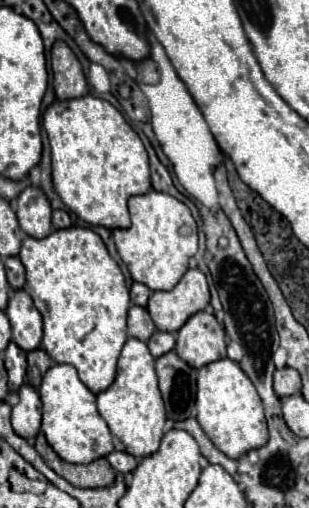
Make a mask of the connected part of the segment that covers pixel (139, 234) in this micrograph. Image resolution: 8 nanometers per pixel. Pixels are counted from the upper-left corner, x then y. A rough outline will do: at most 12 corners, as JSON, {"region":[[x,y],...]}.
{"region":[[156,190],[132,196],[112,232],[134,282],[172,290],[198,250],[192,212]]}

